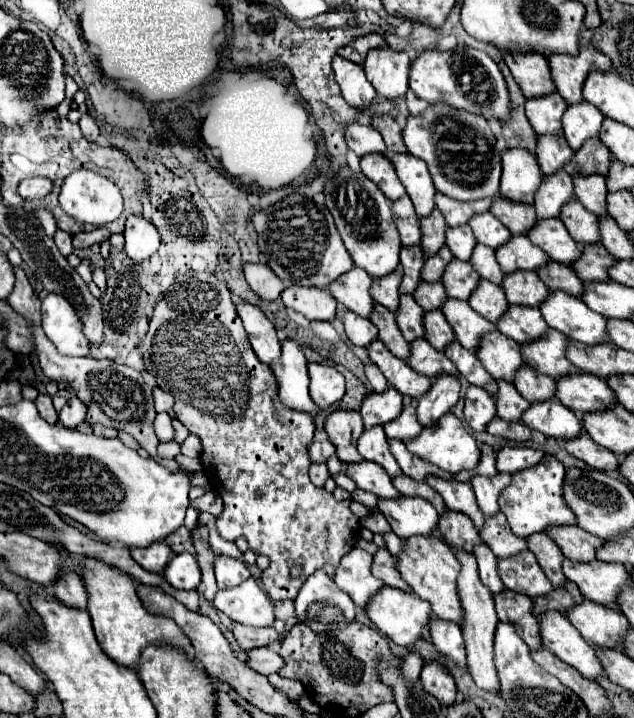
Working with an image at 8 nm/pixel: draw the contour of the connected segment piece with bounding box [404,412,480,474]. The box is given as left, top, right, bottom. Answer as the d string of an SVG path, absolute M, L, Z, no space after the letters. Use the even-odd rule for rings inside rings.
M452 412L444 414L440 418L440 422L436 422L436 426L422 428L422 434L420 434L420 438L416 438L416 442L404 442L404 444L408 450L412 450L412 454L440 466L448 474L458 474L460 470L470 470L480 460L480 450L478 450L476 440L466 432L462 422Z

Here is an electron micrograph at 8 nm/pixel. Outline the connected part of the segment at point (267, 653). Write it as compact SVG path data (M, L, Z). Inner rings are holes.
M256 648L256 650L250 650L246 654L246 666L250 666L252 670L256 670L258 674L274 674L278 672L282 666L284 666L284 660L280 658L280 654L276 654L274 650L270 648Z

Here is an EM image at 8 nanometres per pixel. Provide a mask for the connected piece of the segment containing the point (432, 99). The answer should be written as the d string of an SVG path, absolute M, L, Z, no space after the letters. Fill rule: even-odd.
M458 46L454 50L444 50L444 52L434 48L424 50L410 64L408 78L410 78L410 88L416 92L416 96L430 104L446 102L452 104L454 108L498 120L506 120L510 114L510 106L508 106L510 98L504 76L498 70L496 62L482 50L474 50L468 46Z

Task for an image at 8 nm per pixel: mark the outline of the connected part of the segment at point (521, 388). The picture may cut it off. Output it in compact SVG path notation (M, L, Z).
M520 366L520 370L516 370L514 386L528 402L550 400L556 392L556 380L544 374L536 374L536 370L532 370L530 366Z

